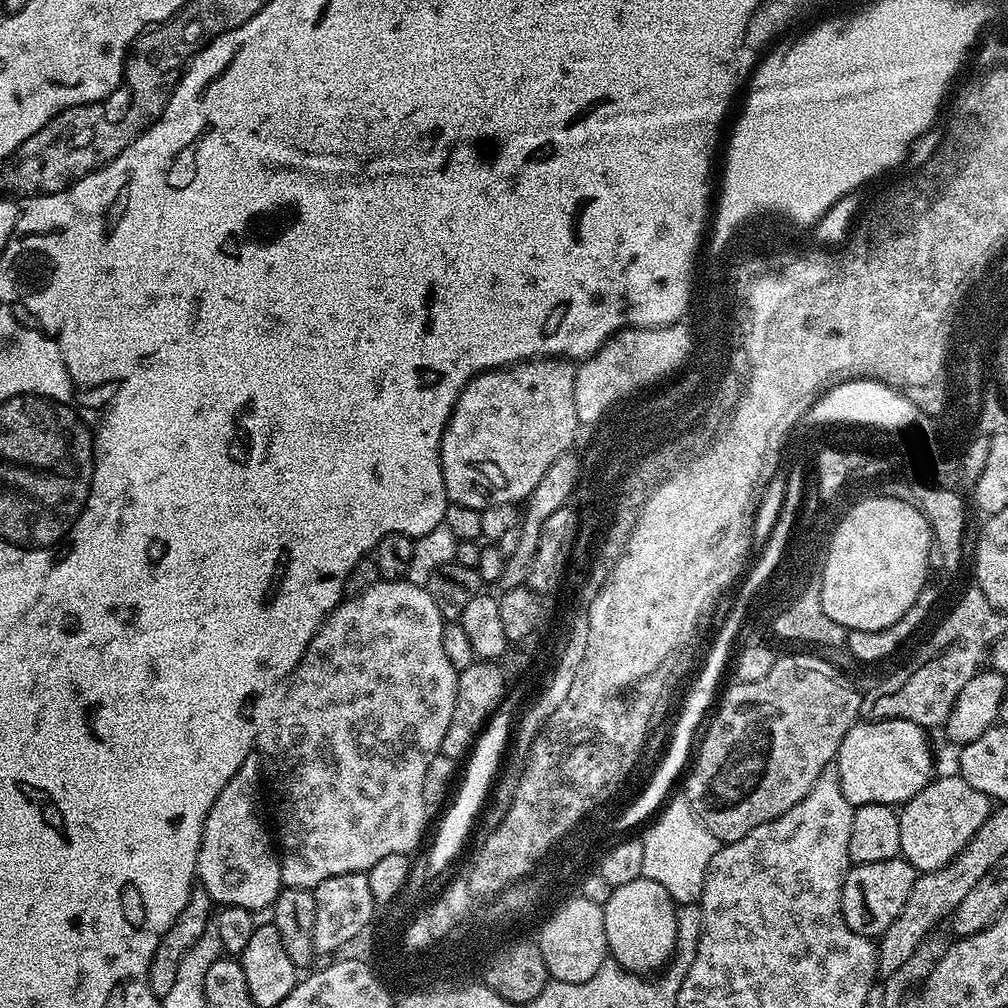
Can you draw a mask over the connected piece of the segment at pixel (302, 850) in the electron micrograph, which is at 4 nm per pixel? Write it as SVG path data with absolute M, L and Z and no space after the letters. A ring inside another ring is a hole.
M381 578L377 584L370 586L359 596L348 596L341 600L333 612L328 613L323 626L312 635L306 654L292 671L283 689L284 701L281 702L280 709L276 713L273 711L265 719L264 725L256 735L254 745L255 751L262 757L266 784L268 780L272 800L276 803L274 836L280 851L280 883L283 887L314 890L319 884L326 882L326 878L351 872L367 872L370 866L374 866L374 862L386 858L386 854L415 853L415 848L419 846L420 839L424 836L424 827L427 826L430 815L429 806L422 798L426 770L433 758L440 755L442 738L446 738L446 726L450 726L450 718L454 718L458 673L454 666L450 666L446 658L446 649L442 646L442 630L445 623L438 606L434 604L424 586L411 584L406 578L399 580Z

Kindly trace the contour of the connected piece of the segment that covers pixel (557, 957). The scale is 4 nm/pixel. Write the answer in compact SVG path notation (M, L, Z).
M583 898L575 899L565 899L555 909L557 912L539 925L541 956L546 962L546 970L552 980L586 982L586 978L594 978L594 974L598 974L598 970L610 956L603 907Z

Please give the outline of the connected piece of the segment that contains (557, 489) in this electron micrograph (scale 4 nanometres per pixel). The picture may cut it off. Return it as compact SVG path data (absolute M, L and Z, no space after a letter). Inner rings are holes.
M566 451L556 459L542 474L542 482L534 486L534 490L528 495L526 503L522 508L522 519L518 525L520 537L518 538L518 550L510 554L504 561L504 569L498 581L501 589L506 588L523 588L528 583L530 566L534 554L538 550L538 538L544 530L544 524L548 518L558 511L558 509L573 499L577 489L577 479L580 475L581 461L576 459L574 454Z

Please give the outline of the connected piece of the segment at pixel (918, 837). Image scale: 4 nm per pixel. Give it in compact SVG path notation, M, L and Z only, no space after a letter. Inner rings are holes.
M960 775L939 776L929 780L928 785L918 790L918 794L914 794L914 798L906 801L898 812L902 830L900 856L911 862L917 873L933 872L950 863L962 849L968 847L970 838L978 834L982 822L986 822L990 811L989 796L974 790L974 786L967 784Z

